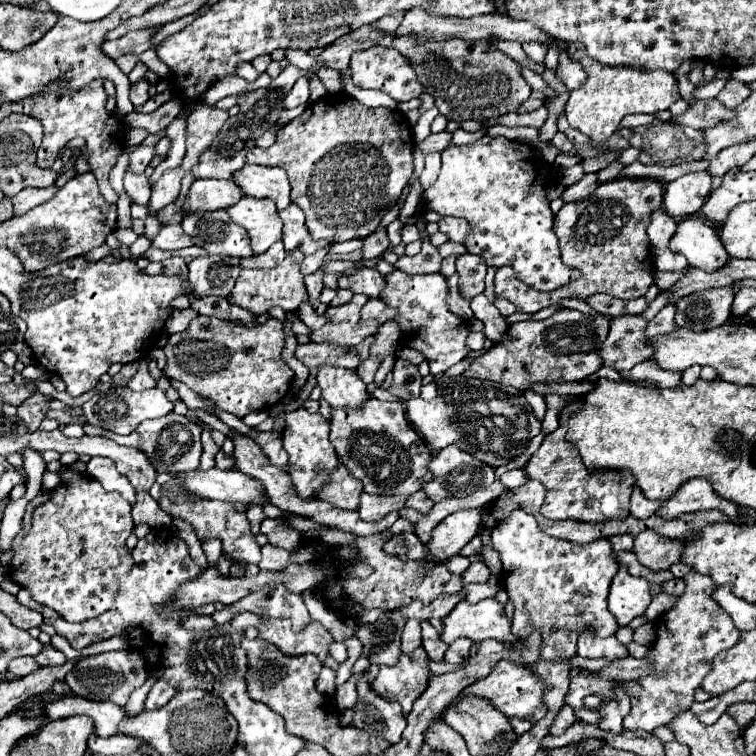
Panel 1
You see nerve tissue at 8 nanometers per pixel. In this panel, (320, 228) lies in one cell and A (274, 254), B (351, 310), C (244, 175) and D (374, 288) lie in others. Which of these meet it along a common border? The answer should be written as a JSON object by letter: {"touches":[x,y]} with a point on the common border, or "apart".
{"A":"apart","B":"apart","C":{"touches":[277,167]},"D":"apart"}

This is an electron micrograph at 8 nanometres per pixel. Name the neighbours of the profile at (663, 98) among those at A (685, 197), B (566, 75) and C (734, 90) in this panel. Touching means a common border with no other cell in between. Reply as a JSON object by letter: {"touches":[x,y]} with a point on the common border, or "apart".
{"A":"apart","B":{"touches":[579,65]},"C":"apart"}

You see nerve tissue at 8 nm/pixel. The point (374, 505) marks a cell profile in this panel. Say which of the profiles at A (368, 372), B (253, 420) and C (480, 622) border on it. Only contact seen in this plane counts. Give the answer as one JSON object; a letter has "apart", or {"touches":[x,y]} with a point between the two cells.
{"A":"apart","B":"apart","C":"apart"}

